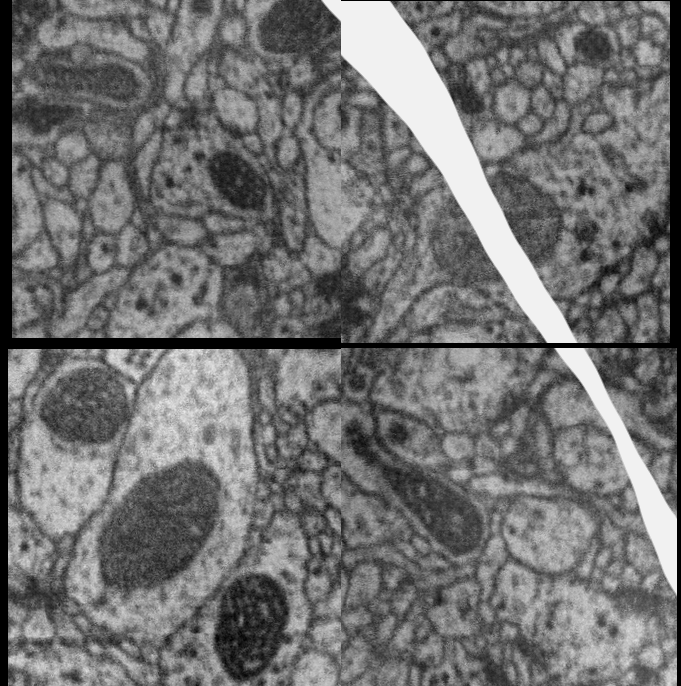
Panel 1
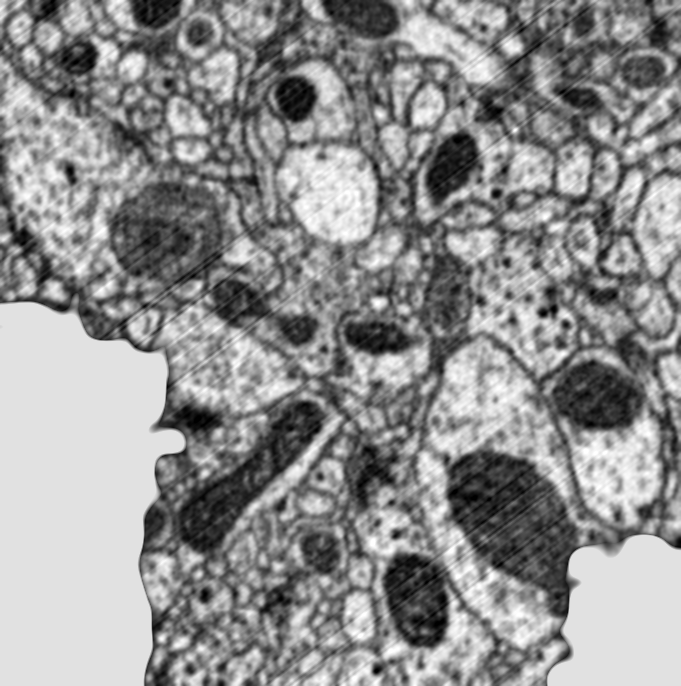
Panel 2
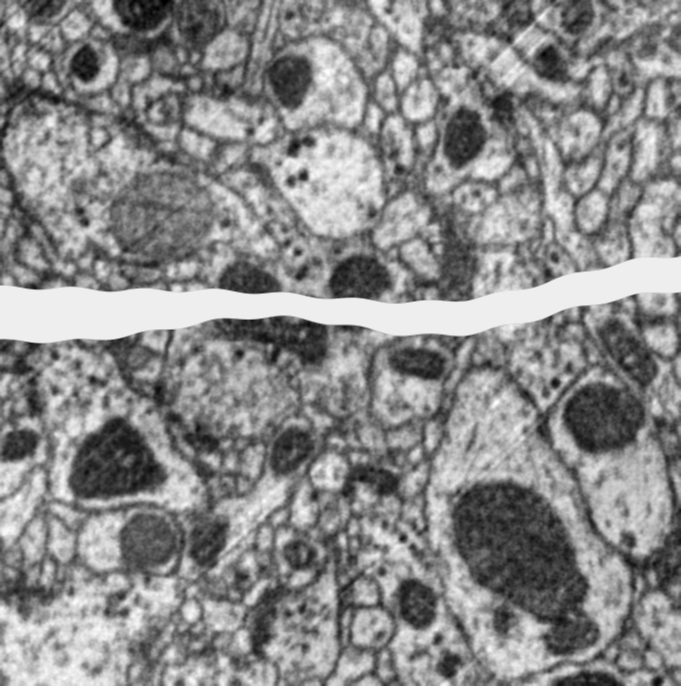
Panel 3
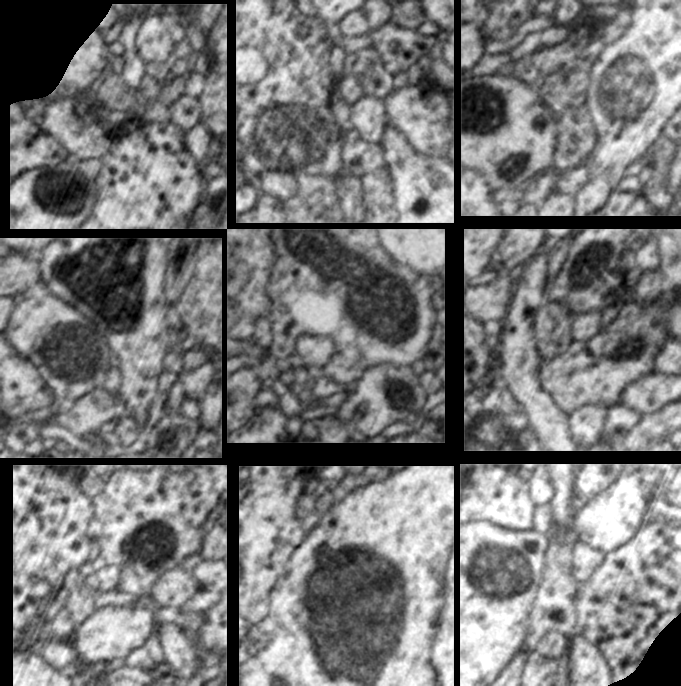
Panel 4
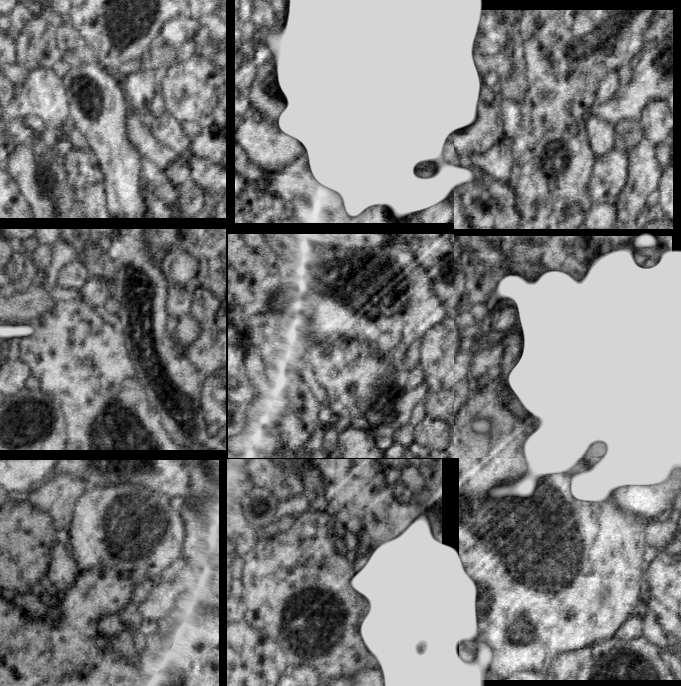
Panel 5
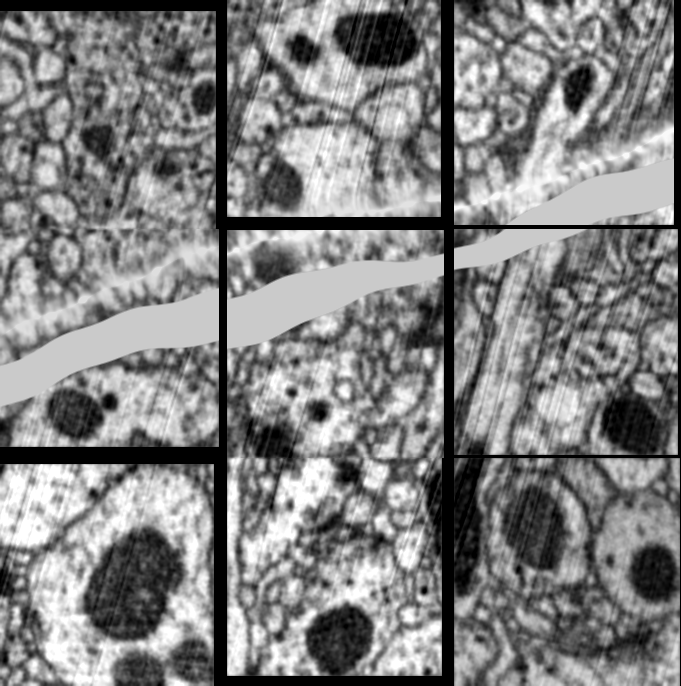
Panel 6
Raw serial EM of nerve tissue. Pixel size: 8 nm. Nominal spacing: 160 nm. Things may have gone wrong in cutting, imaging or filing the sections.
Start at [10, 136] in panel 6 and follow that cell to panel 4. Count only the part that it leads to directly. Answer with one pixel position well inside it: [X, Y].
[676, 415]

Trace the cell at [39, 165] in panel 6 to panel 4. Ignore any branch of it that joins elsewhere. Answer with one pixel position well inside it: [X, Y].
[644, 395]

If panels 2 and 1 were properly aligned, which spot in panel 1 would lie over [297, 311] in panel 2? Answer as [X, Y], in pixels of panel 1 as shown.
[363, 317]

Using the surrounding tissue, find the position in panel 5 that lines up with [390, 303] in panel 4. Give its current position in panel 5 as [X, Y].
[369, 282]

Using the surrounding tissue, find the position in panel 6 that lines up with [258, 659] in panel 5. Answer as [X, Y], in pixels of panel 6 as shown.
[394, 664]

